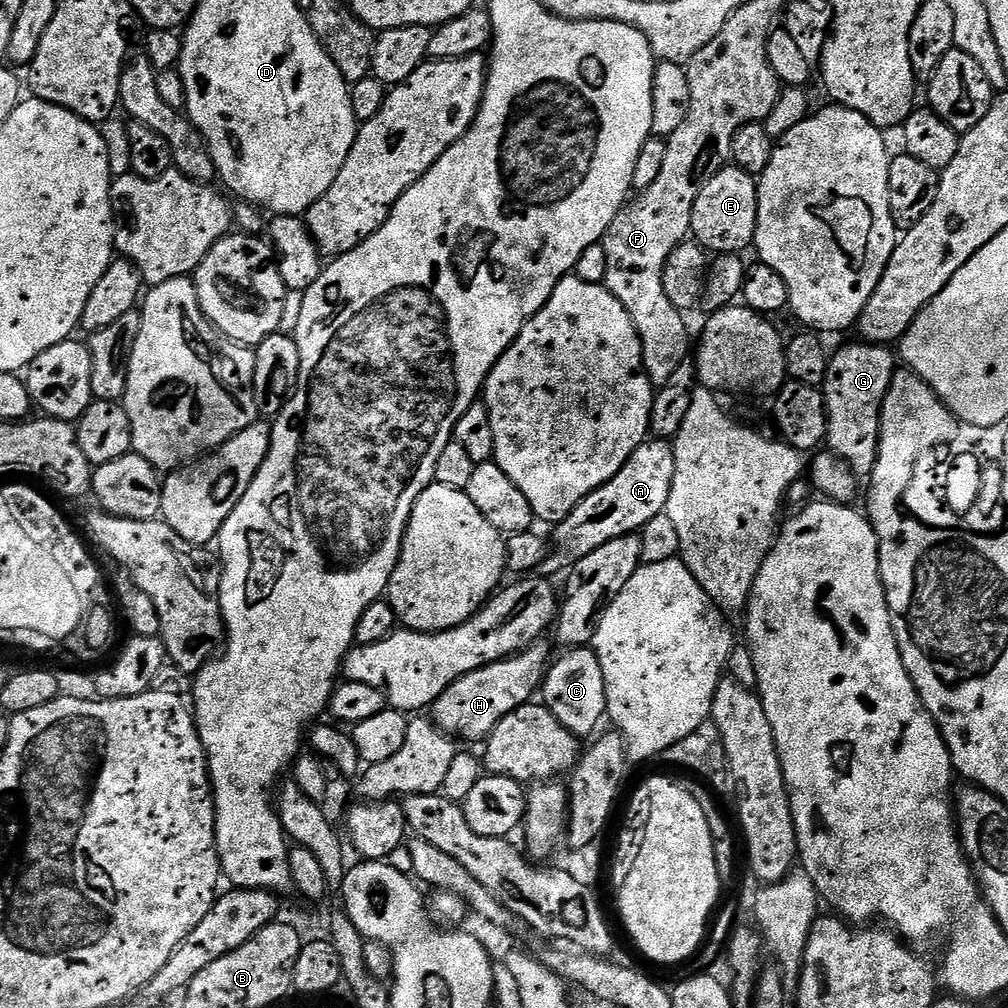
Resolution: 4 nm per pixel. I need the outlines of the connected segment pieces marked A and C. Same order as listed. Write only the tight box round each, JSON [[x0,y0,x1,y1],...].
[[538,438,674,578],[542,646,608,738]]

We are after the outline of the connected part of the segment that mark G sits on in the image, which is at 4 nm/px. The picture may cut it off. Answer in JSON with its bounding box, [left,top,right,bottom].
[822,342,898,477]

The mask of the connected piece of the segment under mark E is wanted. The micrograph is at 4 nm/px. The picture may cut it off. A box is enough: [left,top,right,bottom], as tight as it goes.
[691,166,758,254]

